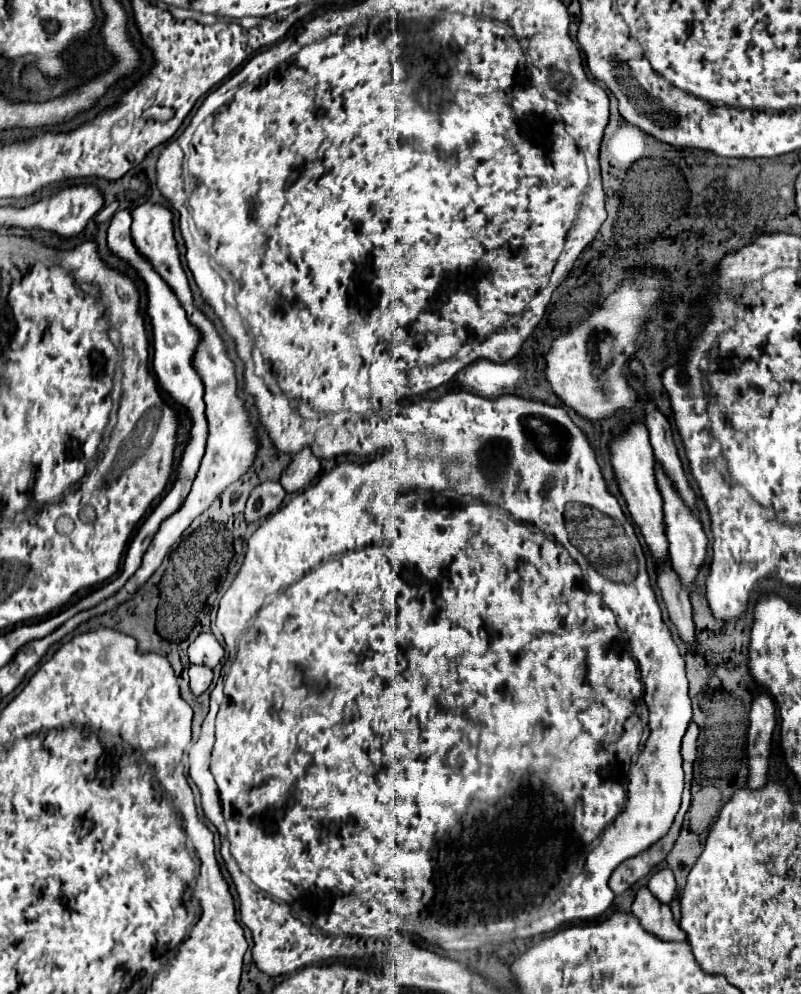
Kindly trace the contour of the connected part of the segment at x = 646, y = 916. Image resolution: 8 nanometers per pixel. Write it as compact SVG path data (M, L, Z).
M641 888L633 902L633 914L639 918L641 926L661 940L685 942L687 934L675 924L673 914L667 904L661 904L647 888Z

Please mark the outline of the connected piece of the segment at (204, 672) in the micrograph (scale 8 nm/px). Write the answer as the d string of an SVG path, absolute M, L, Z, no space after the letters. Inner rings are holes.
M191 666L189 668L189 688L193 694L203 694L213 680L213 672L207 666Z

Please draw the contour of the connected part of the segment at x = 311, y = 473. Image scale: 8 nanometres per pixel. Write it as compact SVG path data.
M305 448L305 452L297 454L291 460L291 464L283 470L279 482L285 488L285 492L299 492L313 482L319 470L321 470L319 460L309 452L309 448Z

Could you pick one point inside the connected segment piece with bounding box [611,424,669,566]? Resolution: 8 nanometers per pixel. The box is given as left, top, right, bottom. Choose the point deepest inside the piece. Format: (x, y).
(632, 459)

